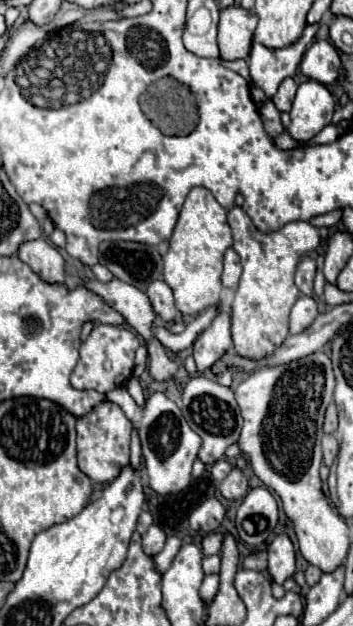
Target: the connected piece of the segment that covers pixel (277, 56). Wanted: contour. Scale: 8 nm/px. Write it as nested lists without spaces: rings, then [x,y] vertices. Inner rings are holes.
[[[319,25],[305,27],[299,41],[285,49],[267,49],[261,43],[253,43],[249,55],[249,71],[257,87],[265,91],[265,101],[271,101],[285,77],[293,77],[307,45],[313,41]]]

